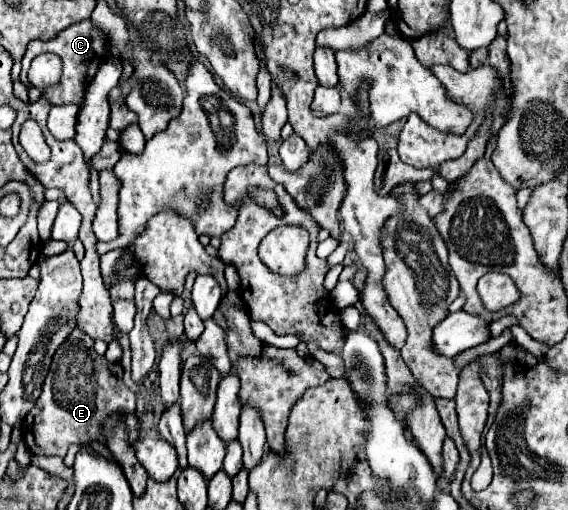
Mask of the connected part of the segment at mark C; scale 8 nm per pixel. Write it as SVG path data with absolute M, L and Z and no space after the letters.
M88 18L88 20L82 20L80 24L70 24L68 28L64 28L62 32L58 32L58 36L54 40L32 40L32 44L28 44L26 48L26 54L22 58L22 72L20 72L20 82L30 90L32 84L28 80L28 68L30 68L30 62L42 54L42 52L54 52L62 58L64 62L64 72L62 72L62 80L60 84L56 84L54 88L48 88L46 90L46 98L52 102L52 104L76 104L76 106L82 106L84 104L84 94L86 94L86 84L90 84L92 76L96 76L100 64L104 64L104 60L110 58L108 54L108 40L104 40L104 34L102 30Z

